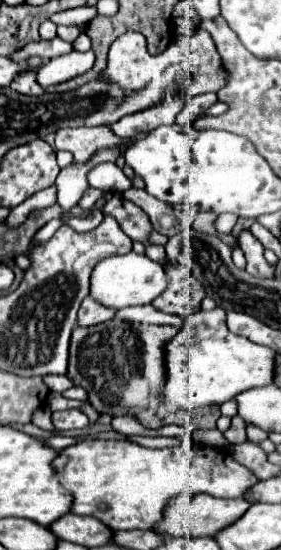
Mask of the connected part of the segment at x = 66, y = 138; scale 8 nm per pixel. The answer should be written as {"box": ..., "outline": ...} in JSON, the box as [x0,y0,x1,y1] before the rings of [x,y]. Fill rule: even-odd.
{"box":[55,126,131,168],"outline":[[[109,126],[95,128],[61,128],[55,132],[55,150],[69,150],[73,154],[73,164],[89,162],[99,150],[121,148],[123,154],[115,160],[119,168],[125,166],[125,150],[131,142],[113,136]]]}

